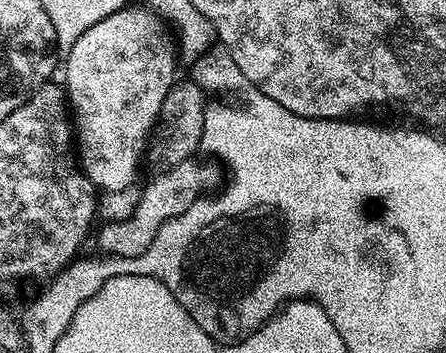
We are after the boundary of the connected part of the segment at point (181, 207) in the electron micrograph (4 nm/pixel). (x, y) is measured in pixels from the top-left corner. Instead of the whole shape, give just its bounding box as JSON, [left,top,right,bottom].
[96,158,221,261]

